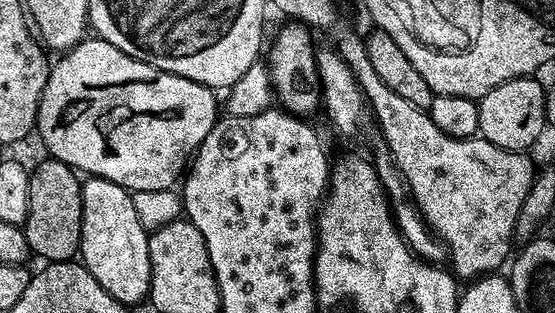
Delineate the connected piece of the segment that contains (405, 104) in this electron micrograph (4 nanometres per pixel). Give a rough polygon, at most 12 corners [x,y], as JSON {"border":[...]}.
{"border":[[354,73],[421,217],[460,281],[499,272],[536,177],[529,156],[442,133],[378,77]]}

